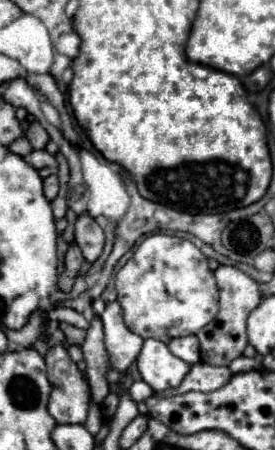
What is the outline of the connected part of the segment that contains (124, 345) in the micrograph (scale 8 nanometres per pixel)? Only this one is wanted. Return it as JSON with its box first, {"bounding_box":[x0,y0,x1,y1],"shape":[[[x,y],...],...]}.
{"bounding_box":[99,302,143,372],"shape":[[[109,302],[105,312],[99,318],[103,322],[105,348],[111,356],[111,368],[123,372],[139,356],[139,350],[143,346],[143,338],[133,334],[123,324],[123,310],[121,310],[119,302]]]}

